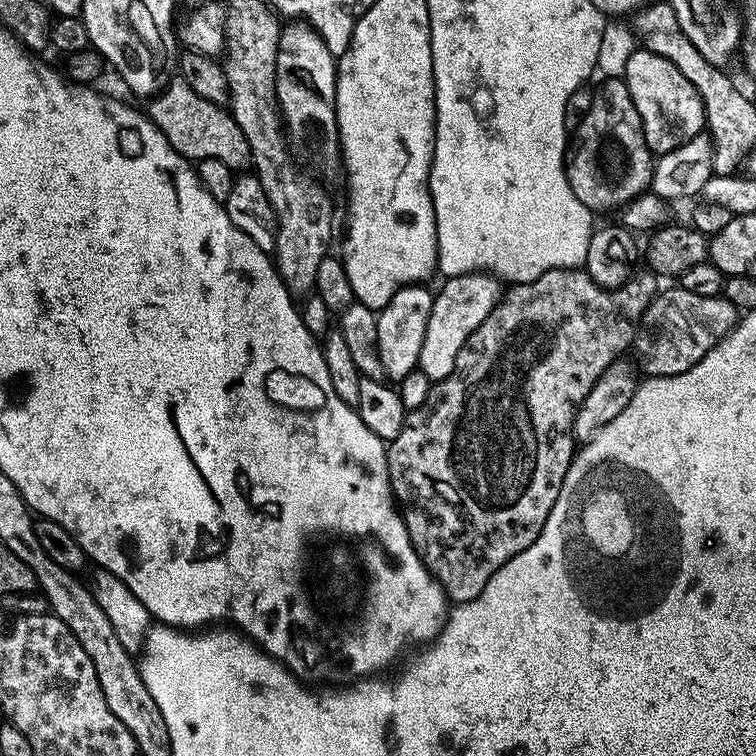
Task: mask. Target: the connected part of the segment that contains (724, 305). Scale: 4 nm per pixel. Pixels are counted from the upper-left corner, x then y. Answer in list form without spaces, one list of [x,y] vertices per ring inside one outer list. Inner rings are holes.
[[[673,286],[657,293],[637,324],[634,341],[649,375],[673,376],[696,365],[718,341],[723,340],[740,320],[740,310],[722,294],[719,296],[691,293]]]

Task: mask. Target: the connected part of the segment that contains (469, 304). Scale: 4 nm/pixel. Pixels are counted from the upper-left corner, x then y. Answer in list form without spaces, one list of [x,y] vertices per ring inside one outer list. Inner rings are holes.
[[[482,272],[450,276],[443,283],[440,289],[435,289],[432,297],[432,309],[426,322],[426,338],[422,338],[418,361],[419,370],[432,382],[446,378],[452,373],[462,346],[466,346],[470,334],[474,334],[474,330],[478,330],[478,326],[486,322],[490,310],[494,310],[502,295],[501,281]]]

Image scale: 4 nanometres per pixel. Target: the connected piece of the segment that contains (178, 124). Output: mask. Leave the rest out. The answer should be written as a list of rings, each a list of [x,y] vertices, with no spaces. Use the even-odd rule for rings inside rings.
[[[171,80],[165,83],[161,92],[151,97],[152,105],[146,108],[146,112],[156,128],[162,130],[173,150],[193,162],[216,158],[233,170],[247,169],[252,159],[250,146],[246,134],[242,134],[238,122],[234,122],[231,111],[196,94],[185,80]]]

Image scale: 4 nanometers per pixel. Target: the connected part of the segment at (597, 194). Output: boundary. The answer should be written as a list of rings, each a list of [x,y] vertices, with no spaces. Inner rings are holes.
[[[608,78],[603,82],[600,89],[595,89],[590,110],[574,129],[566,167],[574,194],[587,208],[620,210],[635,196],[649,191],[654,154],[648,149],[642,118],[623,79]]]

